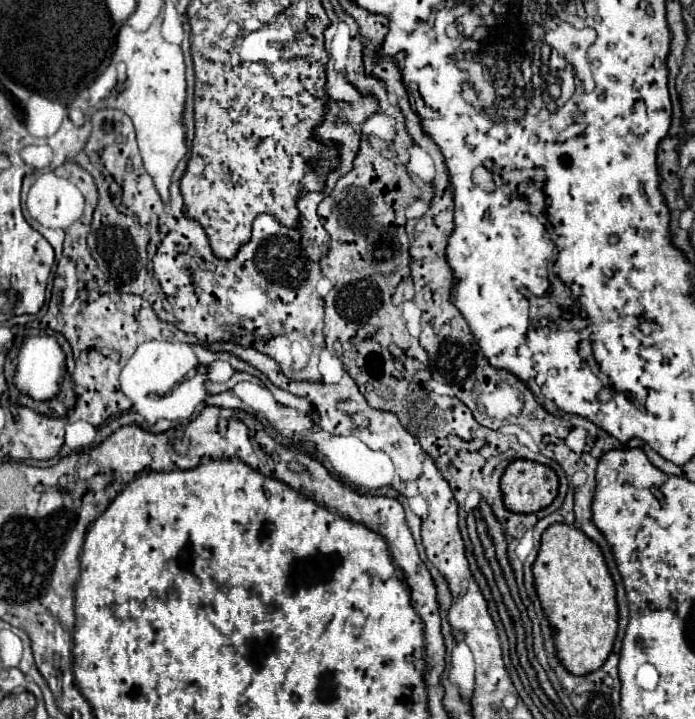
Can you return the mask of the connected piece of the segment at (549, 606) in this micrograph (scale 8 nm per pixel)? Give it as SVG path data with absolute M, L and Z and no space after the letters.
M554 523L542 535L542 547L538 551L532 571L534 571L536 591L542 601L544 613L552 629L556 629L554 641L556 641L556 649L562 665L574 675L596 671L612 653L612 645L618 631L616 587L614 587L614 579L608 573L608 565L604 561L600 547L590 537L586 537L578 527L566 525L566 523Z

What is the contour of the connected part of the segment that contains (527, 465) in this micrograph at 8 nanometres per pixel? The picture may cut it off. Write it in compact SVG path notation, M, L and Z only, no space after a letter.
M516 459L500 481L504 505L514 513L536 513L548 507L558 495L556 473L540 463Z

